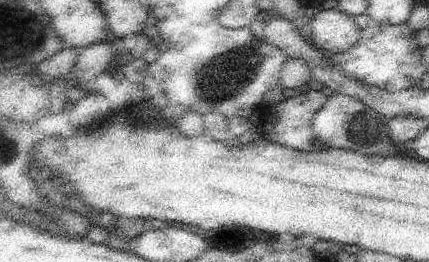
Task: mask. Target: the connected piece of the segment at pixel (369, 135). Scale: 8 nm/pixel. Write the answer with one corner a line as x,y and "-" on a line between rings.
335,93
314,116
313,128
317,138
330,147
357,151
364,155
395,156
404,154
401,146
395,146
389,136
389,125
386,116
364,105
358,98

